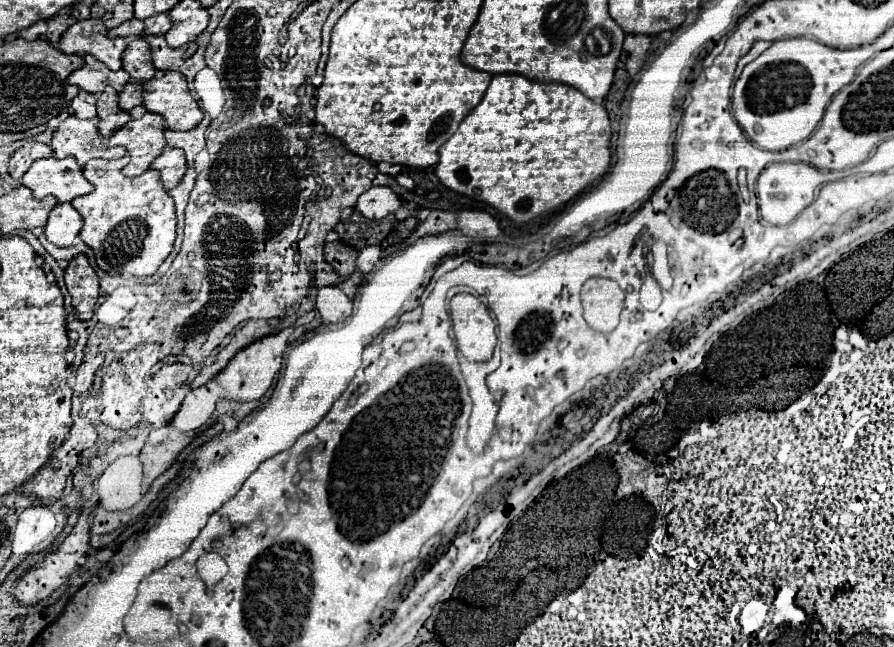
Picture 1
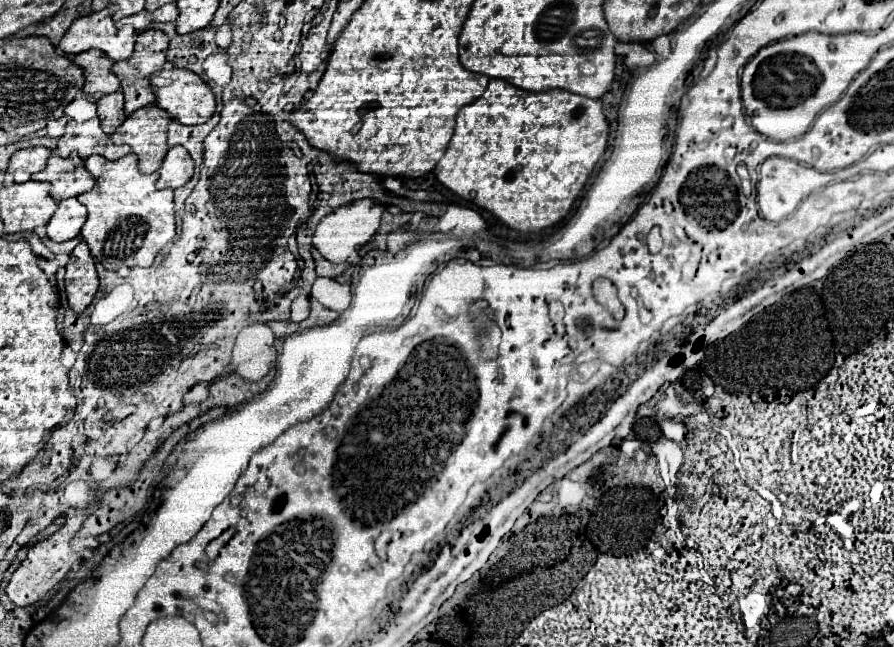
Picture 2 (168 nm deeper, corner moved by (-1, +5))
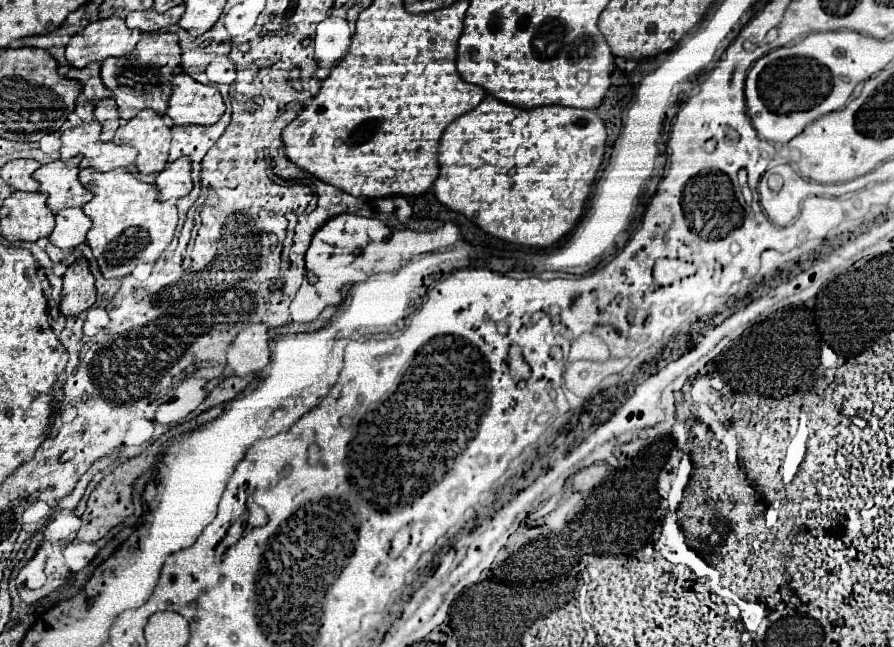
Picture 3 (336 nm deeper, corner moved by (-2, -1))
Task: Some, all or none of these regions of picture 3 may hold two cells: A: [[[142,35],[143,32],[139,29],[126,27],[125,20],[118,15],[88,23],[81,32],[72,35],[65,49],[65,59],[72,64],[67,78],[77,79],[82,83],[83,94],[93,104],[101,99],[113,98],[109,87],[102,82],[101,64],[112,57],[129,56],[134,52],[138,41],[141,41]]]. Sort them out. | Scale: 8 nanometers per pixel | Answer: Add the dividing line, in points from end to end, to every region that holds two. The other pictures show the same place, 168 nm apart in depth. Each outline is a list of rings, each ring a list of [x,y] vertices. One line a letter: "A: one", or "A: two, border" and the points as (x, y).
A: two, border (100, 64), (94, 62), (83, 67), (72, 67)

